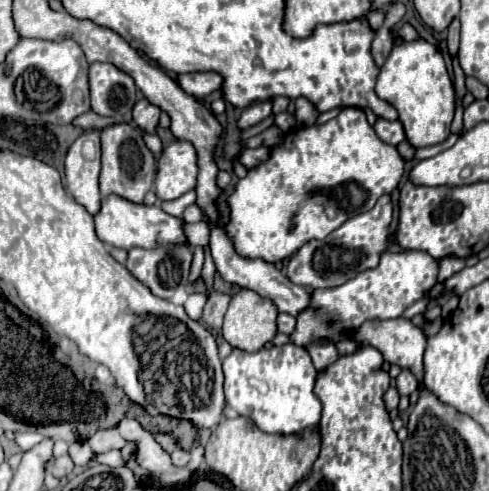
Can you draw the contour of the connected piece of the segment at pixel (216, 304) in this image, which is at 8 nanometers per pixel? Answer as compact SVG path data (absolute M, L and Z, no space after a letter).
M219 291L209 293L207 305L205 305L203 317L201 317L209 329L221 331L223 317L225 317L225 311L229 307L229 301L231 301L231 295L227 295L227 293L219 293Z

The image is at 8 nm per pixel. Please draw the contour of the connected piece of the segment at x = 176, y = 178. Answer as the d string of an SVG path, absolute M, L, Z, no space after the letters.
M173 141L163 149L157 165L155 193L161 201L171 201L197 185L197 155L191 143Z

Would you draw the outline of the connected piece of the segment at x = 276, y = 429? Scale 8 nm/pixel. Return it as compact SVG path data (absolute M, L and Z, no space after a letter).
M281 345L273 347L273 357L269 347L257 353L245 353L233 349L223 359L225 373L225 399L231 409L239 415L251 417L259 429L265 433L301 433L307 427L319 427L319 399L313 393L315 367L311 363L305 347L299 345Z

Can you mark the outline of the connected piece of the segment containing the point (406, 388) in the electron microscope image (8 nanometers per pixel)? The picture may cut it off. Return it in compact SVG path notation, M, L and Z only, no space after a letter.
M403 369L397 377L397 389L401 395L411 395L419 385L419 379L417 375L411 371L411 369Z

